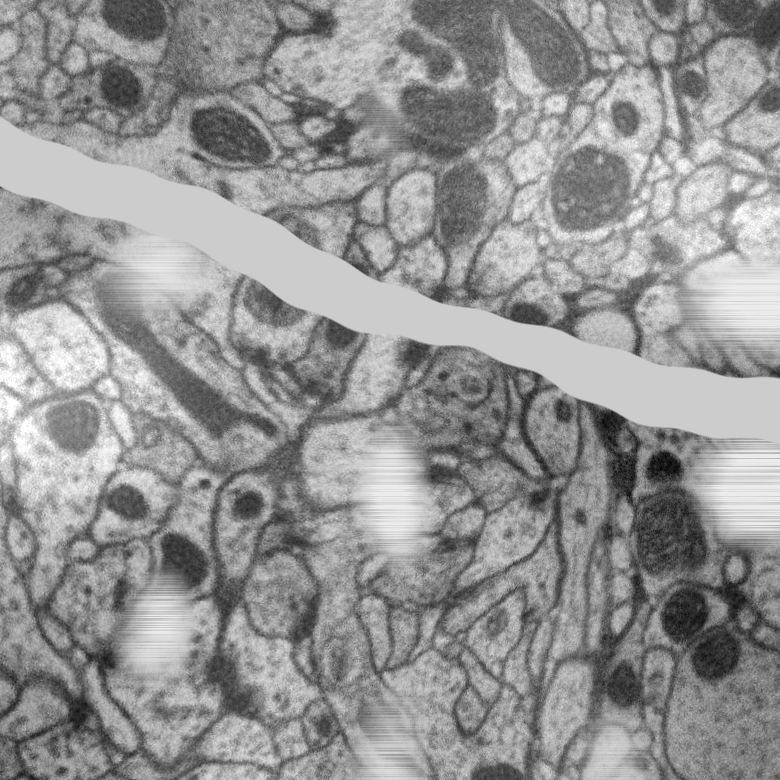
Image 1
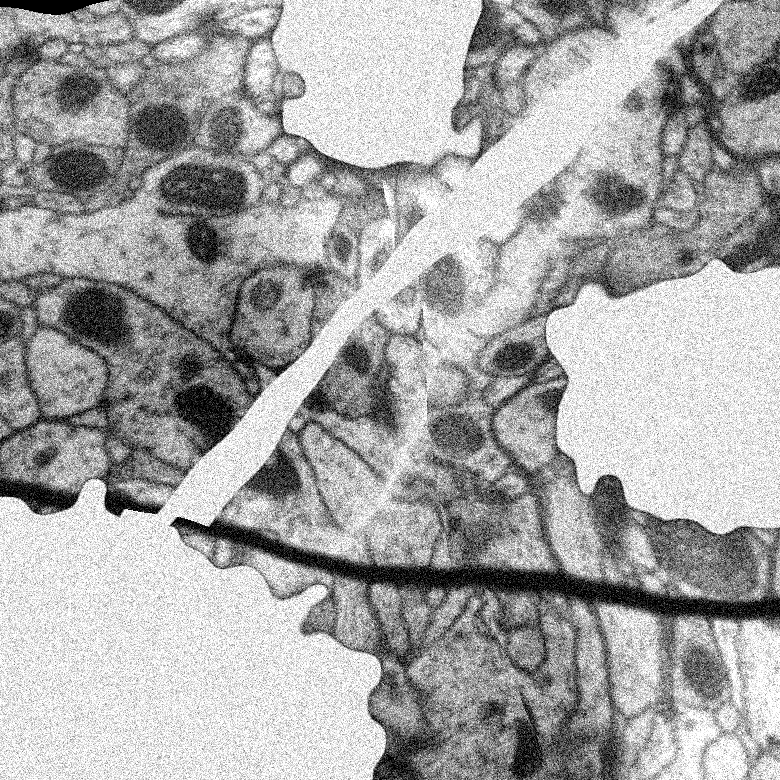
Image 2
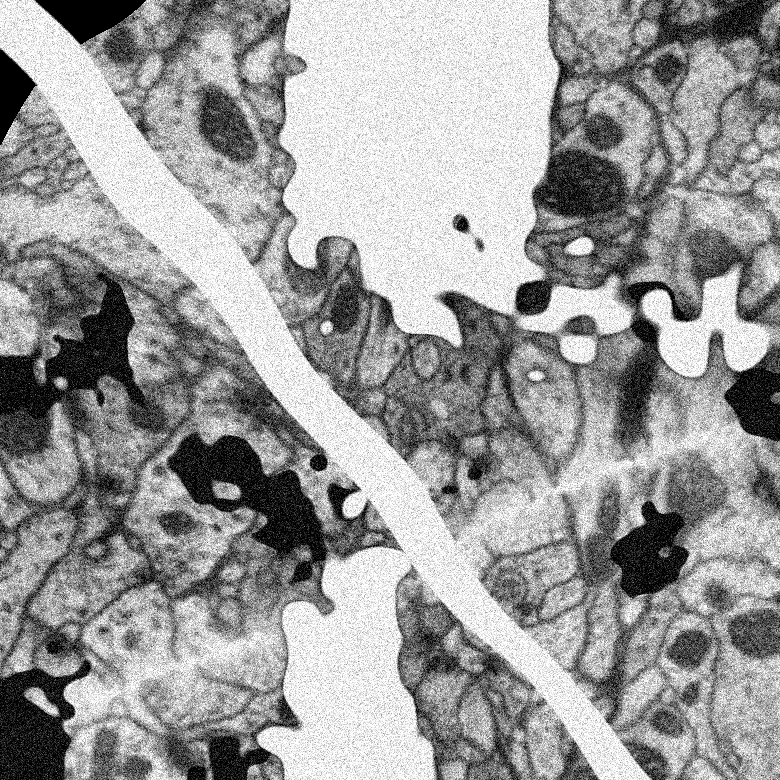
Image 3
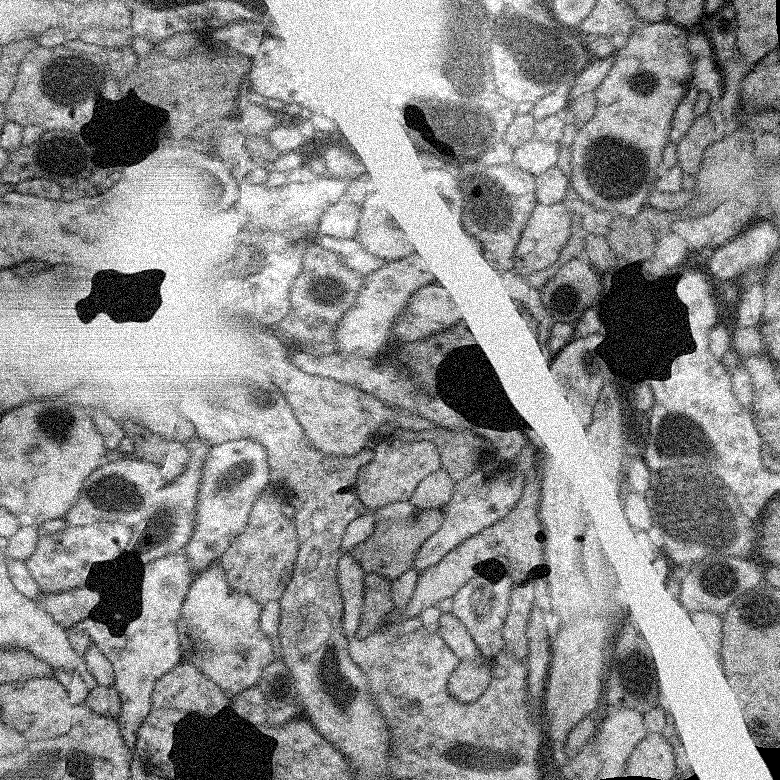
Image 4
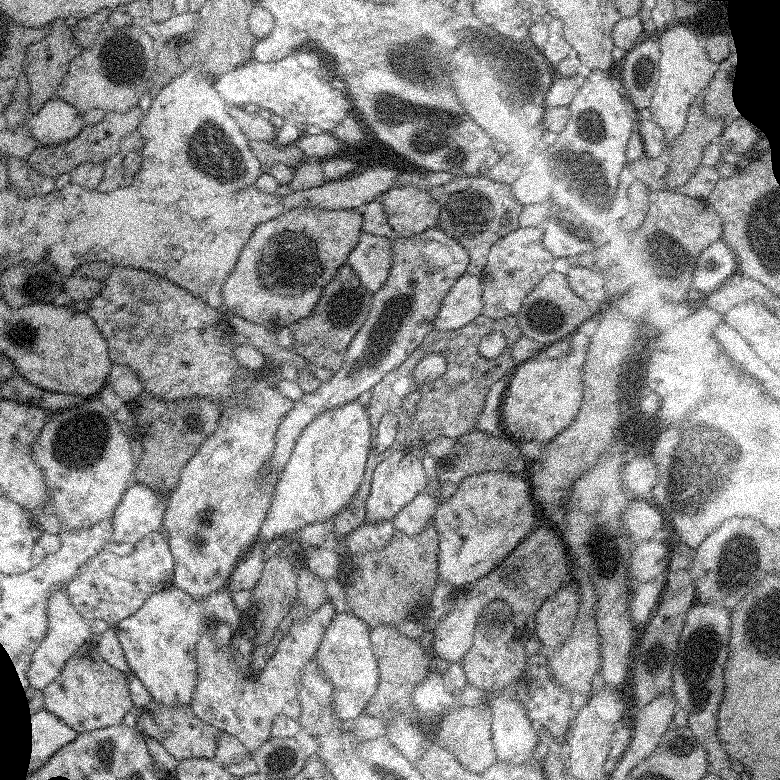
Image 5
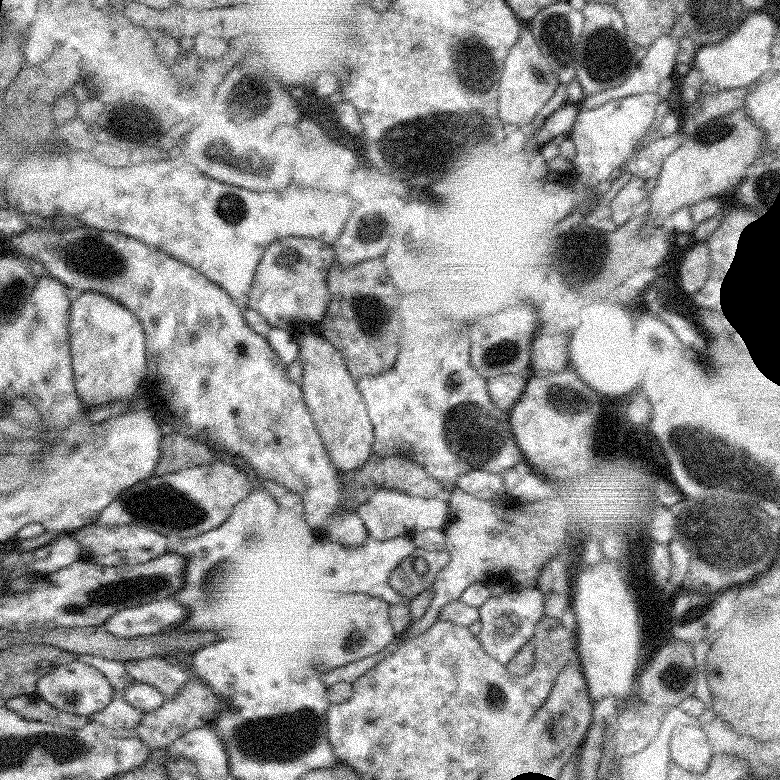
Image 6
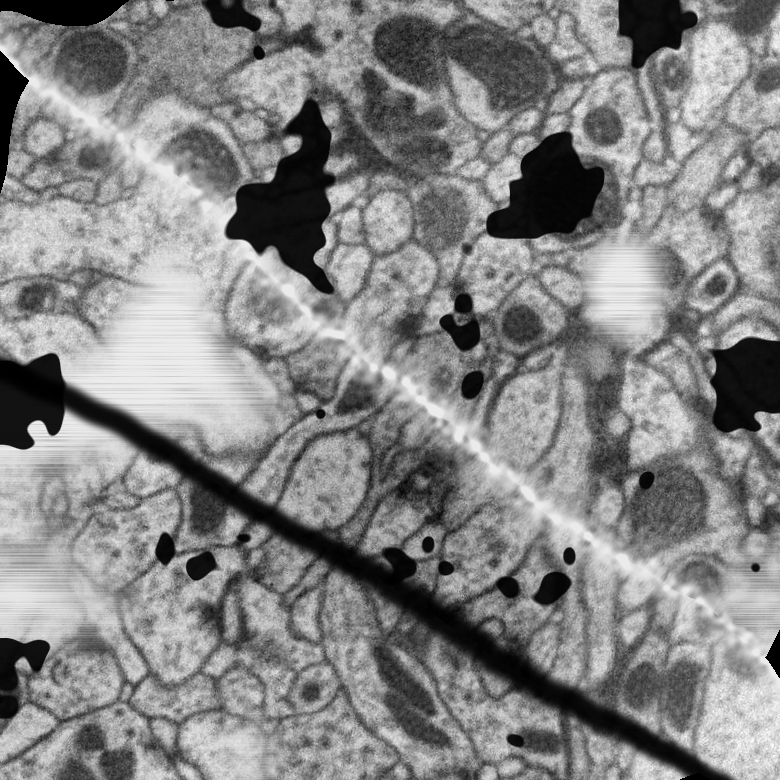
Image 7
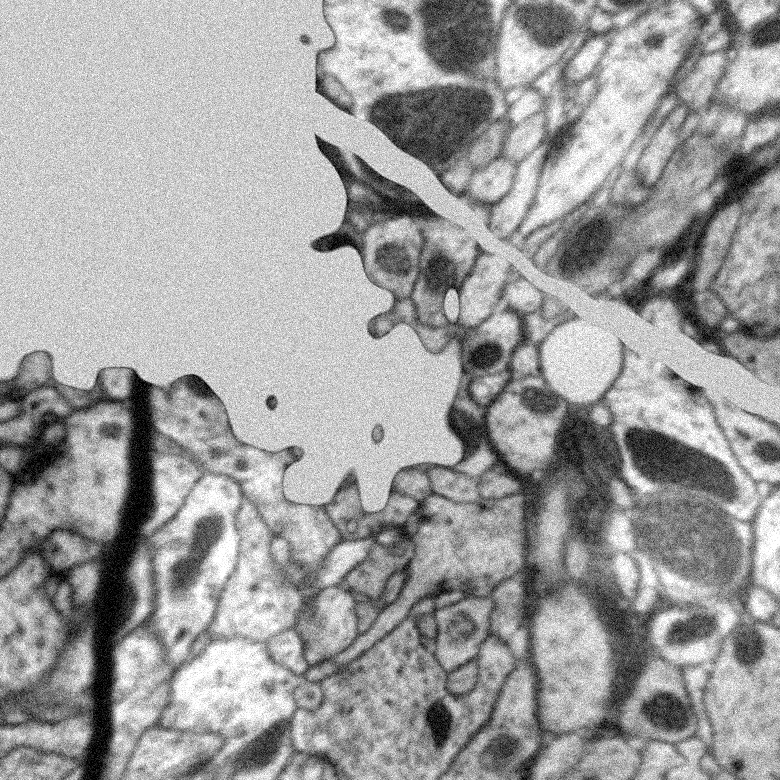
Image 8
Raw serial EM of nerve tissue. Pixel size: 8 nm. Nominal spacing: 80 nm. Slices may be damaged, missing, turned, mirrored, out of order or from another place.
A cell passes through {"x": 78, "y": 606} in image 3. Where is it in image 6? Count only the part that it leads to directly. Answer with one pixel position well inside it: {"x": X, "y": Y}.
{"x": 120, "y": 546}

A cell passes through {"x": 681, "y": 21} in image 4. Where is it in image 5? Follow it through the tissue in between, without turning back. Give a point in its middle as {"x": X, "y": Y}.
{"x": 626, "y": 35}

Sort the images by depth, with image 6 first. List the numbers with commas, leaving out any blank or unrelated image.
6, 8, 2, 4, 1, 7, 5, 3

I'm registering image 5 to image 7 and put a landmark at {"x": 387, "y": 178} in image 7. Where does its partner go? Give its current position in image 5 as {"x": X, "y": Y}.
{"x": 409, "y": 181}

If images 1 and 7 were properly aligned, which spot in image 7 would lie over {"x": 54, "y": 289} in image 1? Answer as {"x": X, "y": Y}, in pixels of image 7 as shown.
{"x": 56, "y": 301}

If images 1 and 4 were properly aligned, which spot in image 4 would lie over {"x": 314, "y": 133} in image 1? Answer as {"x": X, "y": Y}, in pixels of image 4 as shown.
{"x": 286, "y": 143}

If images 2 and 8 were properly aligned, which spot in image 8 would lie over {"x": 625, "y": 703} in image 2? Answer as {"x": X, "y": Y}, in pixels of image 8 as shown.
{"x": 550, "y": 727}

